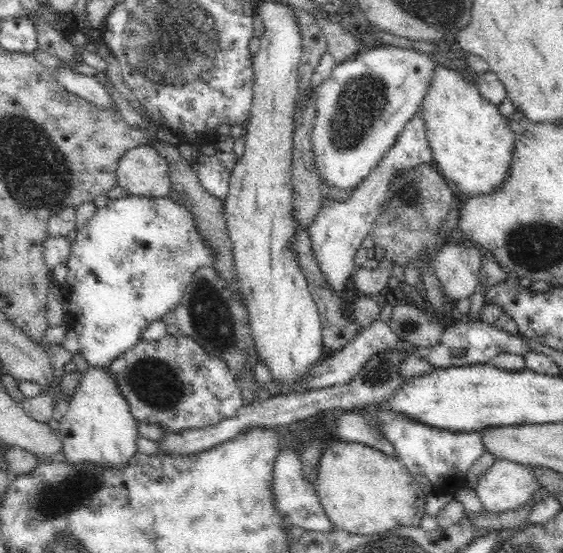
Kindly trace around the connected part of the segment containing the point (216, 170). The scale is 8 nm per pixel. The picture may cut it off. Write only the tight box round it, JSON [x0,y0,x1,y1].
[195,153,232,202]

